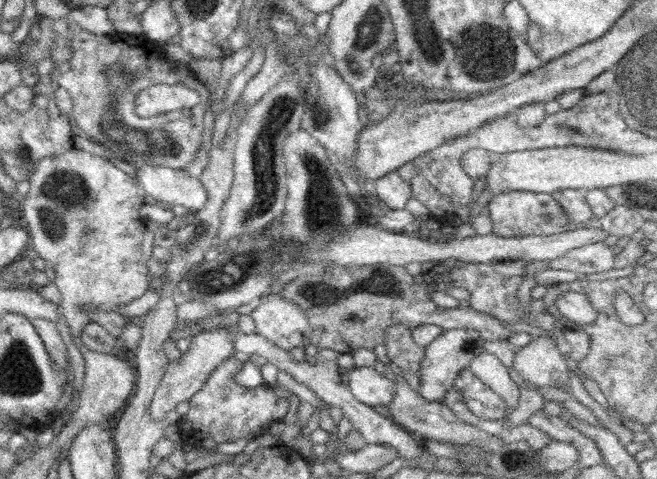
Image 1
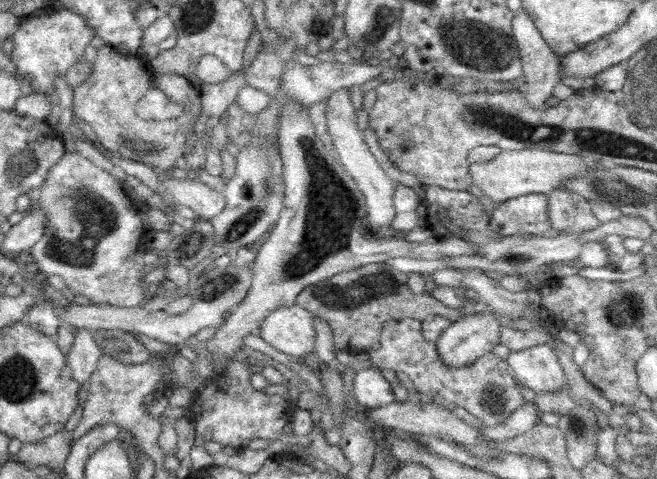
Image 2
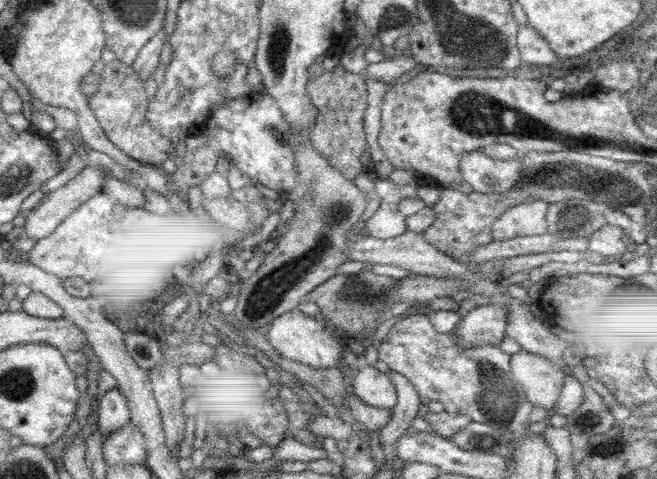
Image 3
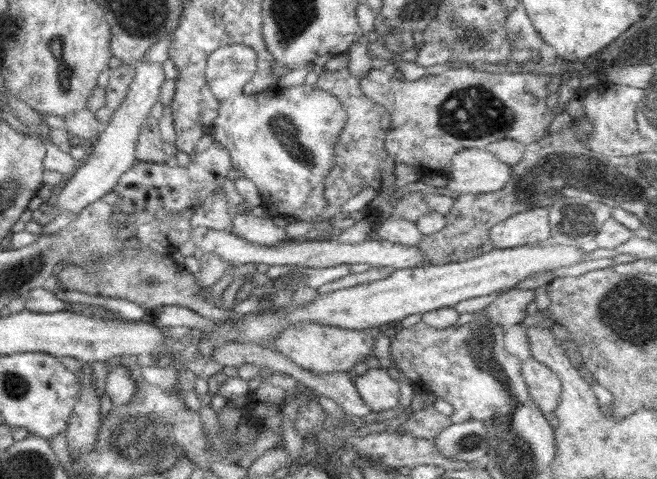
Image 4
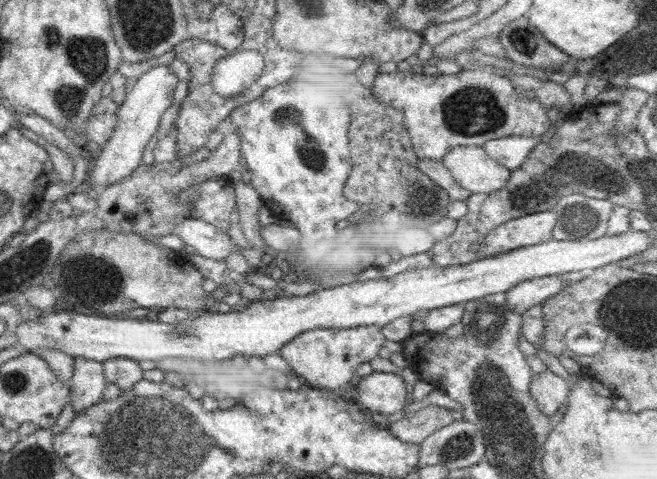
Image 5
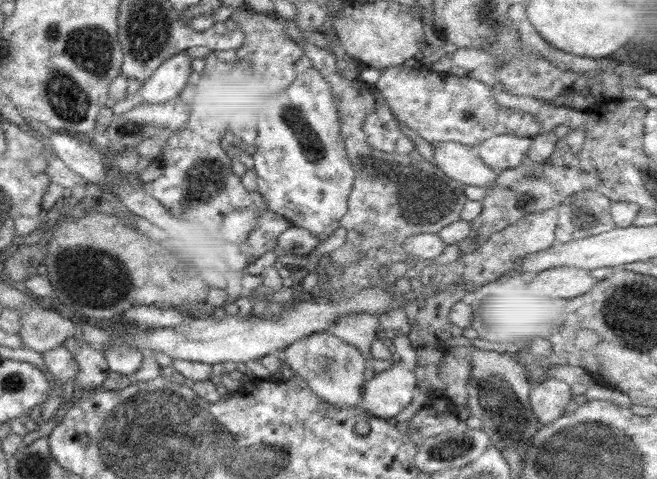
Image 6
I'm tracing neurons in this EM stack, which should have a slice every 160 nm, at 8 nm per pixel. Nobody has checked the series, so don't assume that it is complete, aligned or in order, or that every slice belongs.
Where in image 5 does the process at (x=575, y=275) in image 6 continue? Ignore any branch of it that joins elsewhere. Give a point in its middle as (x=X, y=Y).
(x=530, y=293)

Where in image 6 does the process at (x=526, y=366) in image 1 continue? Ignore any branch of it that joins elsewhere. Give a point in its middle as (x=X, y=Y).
(x=548, y=400)

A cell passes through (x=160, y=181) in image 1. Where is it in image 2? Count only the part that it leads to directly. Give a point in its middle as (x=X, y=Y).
(x=206, y=203)

